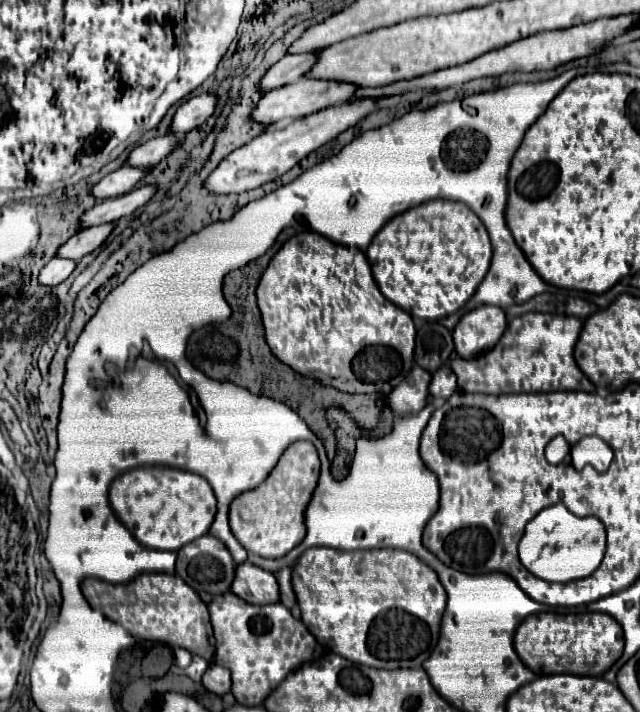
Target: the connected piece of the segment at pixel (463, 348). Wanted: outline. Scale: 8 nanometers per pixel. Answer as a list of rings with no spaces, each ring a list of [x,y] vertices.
[[[479,306],[463,314],[453,330],[455,352],[461,358],[473,358],[491,350],[491,346],[495,346],[495,342],[503,336],[505,326],[505,312],[497,306]]]

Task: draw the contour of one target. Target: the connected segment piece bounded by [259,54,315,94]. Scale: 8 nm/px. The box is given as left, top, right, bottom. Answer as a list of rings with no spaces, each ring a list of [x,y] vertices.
[[[301,54],[301,56],[283,56],[279,62],[275,62],[265,76],[259,82],[259,92],[267,94],[275,88],[281,88],[285,84],[293,84],[303,76],[303,70],[311,66],[311,58],[315,54]]]

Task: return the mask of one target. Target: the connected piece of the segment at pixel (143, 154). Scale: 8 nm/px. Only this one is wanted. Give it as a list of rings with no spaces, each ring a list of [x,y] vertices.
[[[167,134],[163,138],[153,138],[147,140],[145,144],[139,144],[133,148],[133,152],[127,156],[125,166],[155,166],[159,160],[163,160],[175,146],[179,144],[181,138],[173,138],[173,134]]]

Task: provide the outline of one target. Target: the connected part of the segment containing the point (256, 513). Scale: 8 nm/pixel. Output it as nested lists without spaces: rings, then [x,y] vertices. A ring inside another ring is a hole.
[[[301,440],[285,448],[279,462],[257,488],[239,494],[229,506],[229,526],[247,552],[263,558],[281,558],[305,536],[305,508],[319,478],[319,456],[311,442]]]

